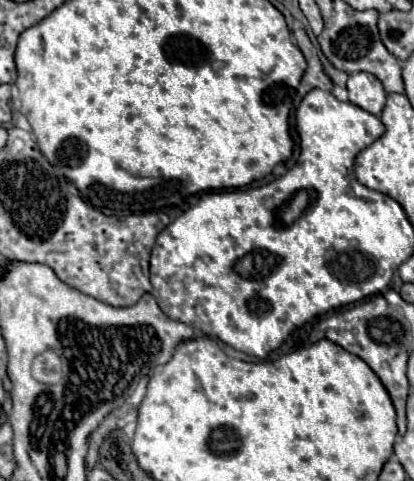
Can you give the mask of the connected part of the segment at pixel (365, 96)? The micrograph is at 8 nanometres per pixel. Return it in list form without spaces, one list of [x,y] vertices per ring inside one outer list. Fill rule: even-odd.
[[[351,73],[347,81],[347,91],[349,91],[349,101],[353,105],[359,105],[361,109],[373,115],[381,115],[387,101],[387,91],[375,75]]]

